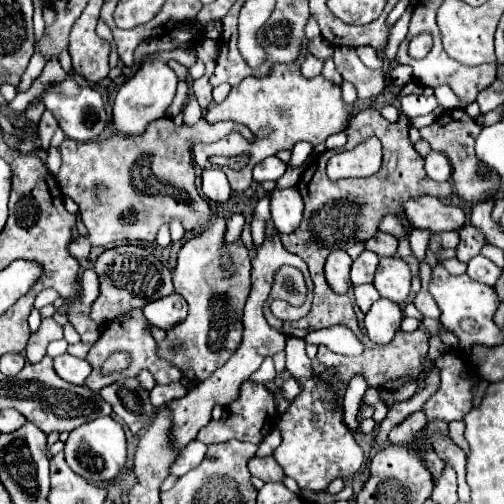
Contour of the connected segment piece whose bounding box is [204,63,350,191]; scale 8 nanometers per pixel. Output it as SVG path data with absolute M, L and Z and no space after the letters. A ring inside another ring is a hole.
M276 63L266 77L246 77L240 85L232 87L230 95L222 103L214 103L208 107L206 117L208 123L216 121L238 121L250 127L256 135L256 141L250 147L248 165L240 171L224 169L230 187L234 191L244 191L252 183L252 169L262 159L276 155L280 149L292 149L296 141L310 141L312 145L326 141L328 135L340 133L346 129L350 119L350 107L342 103L340 87L326 81L322 75L306 79L300 73L296 63L280 65ZM300 91L306 93L306 99L300 101Z

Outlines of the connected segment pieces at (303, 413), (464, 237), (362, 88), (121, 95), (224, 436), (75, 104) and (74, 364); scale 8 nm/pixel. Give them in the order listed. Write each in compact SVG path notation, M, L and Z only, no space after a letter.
M298 337L286 339L286 369L302 383L302 393L292 401L290 409L280 417L278 429L282 443L274 451L274 459L292 477L300 489L324 491L336 477L352 477L364 463L364 453L352 437L352 431L344 425L340 405L334 401L334 393L318 381L312 381L310 359L306 355L306 343Z
M466 223L458 229L460 233L460 243L456 247L456 257L464 263L468 263L472 257L476 257L482 247L486 245L484 241L484 233L480 233L480 229L476 229L472 223Z
M335 47L333 61L336 61L336 67L342 71L342 77L346 81L352 81L352 85L356 85L358 91L358 99L372 99L376 95L380 95L386 89L386 75L382 69L368 69L360 59L357 52L350 47Z
M154 55L146 57L140 71L130 81L126 81L116 93L114 107L112 107L112 111L114 111L112 121L114 121L116 133L128 133L128 135L144 133L148 123L160 119L166 113L168 105L174 99L176 83L178 83L178 79L166 61L162 61L160 57L154 57Z
M246 381L240 387L240 397L236 401L232 401L226 409L220 421L210 421L206 427L200 429L198 433L198 441L210 445L210 443L222 443L222 441L230 441L230 439L238 439L238 441L250 441L250 443L260 443L262 437L266 433L270 433L276 427L278 421L278 413L276 413L276 405L272 395L264 389L264 385L260 383L252 383Z
M72 79L50 87L44 95L40 95L40 99L44 101L46 109L54 113L54 117L58 119L60 127L64 129L64 133L68 135L68 139L74 141L92 141L96 137L100 137L104 133L104 129L108 127L108 117L104 111L104 101L102 95L96 89L88 89L88 87L78 87Z
M68 353L54 359L54 369L64 381L74 383L74 385L84 385L84 379L92 371L92 367L88 365L86 359L78 359L78 357L72 357Z

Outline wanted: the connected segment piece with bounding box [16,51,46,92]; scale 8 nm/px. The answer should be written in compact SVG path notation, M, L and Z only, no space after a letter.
M35 51L34 55L31 57L29 61L26 71L24 71L24 75L22 75L20 85L18 85L16 90L18 92L27 91L31 87L33 81L41 74L45 64L46 61L44 57L42 57L40 53Z

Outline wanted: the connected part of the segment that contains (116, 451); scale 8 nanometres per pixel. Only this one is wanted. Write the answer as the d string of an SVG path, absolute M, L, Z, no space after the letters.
M98 417L90 423L74 429L64 445L66 463L74 469L76 475L84 477L88 483L102 483L114 479L122 473L126 465L126 437L122 425L112 417Z

